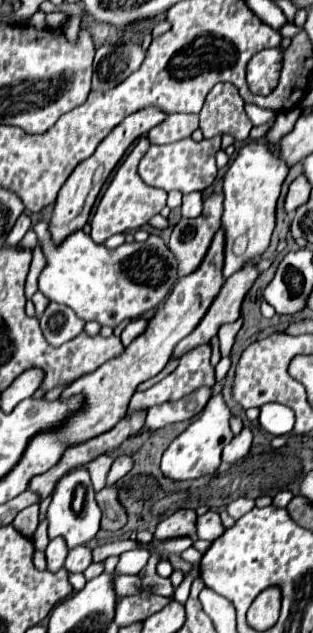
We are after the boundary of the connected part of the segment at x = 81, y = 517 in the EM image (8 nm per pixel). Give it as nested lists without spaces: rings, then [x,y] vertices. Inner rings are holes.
[[[74,470],[68,476],[64,476],[56,484],[54,498],[48,508],[48,520],[50,520],[50,540],[52,538],[64,538],[68,550],[76,546],[86,546],[100,530],[100,508],[94,500],[94,488],[90,486],[90,476],[86,470]]]

